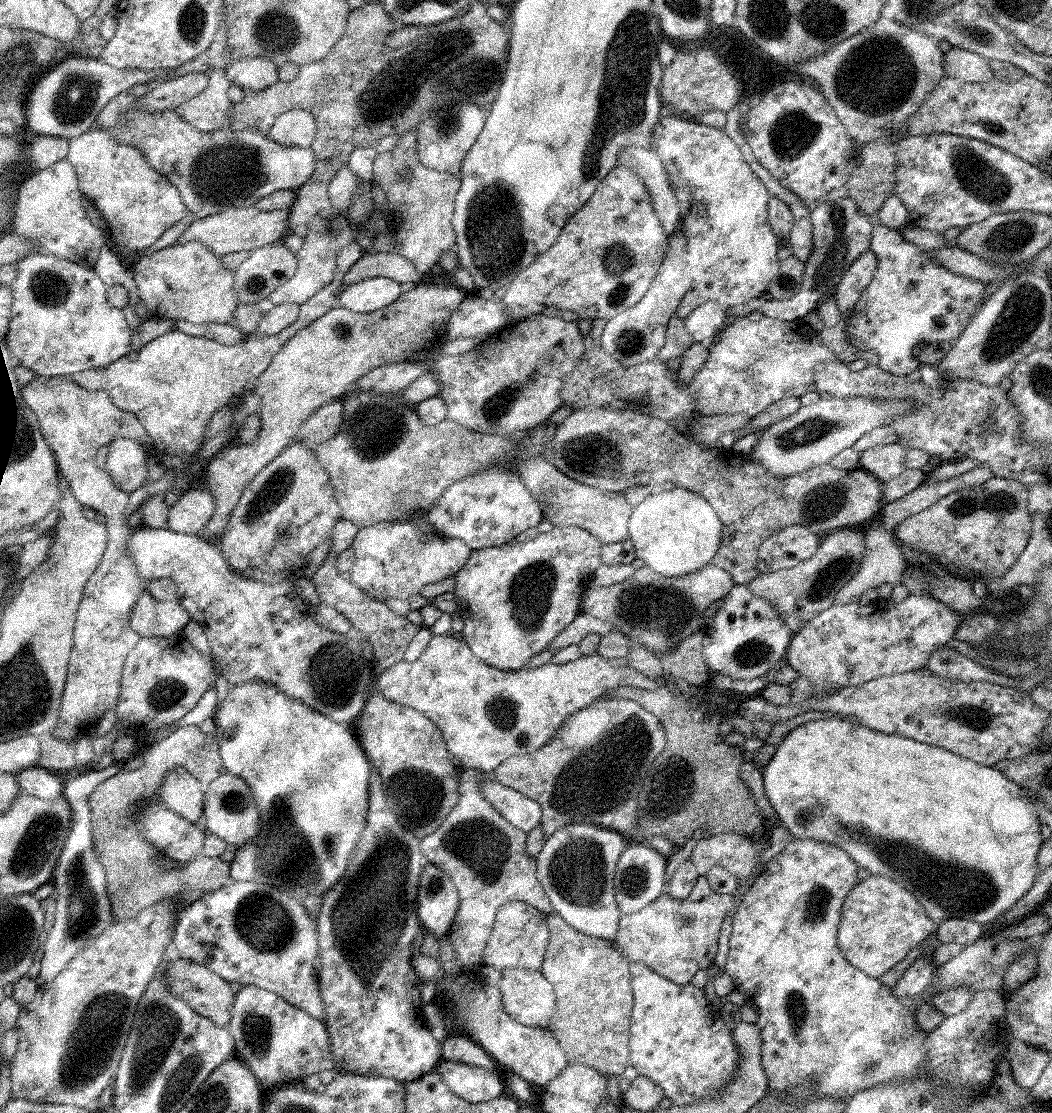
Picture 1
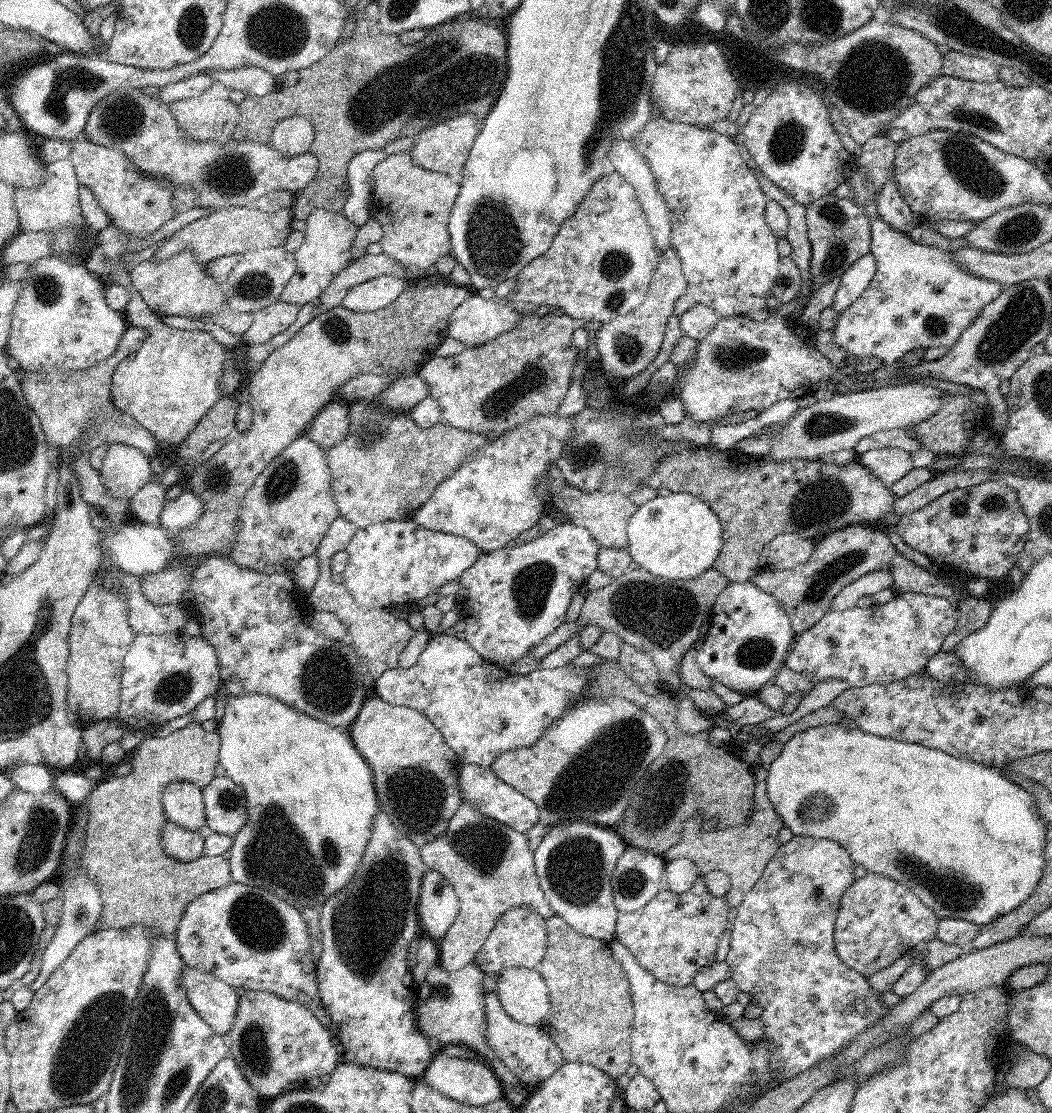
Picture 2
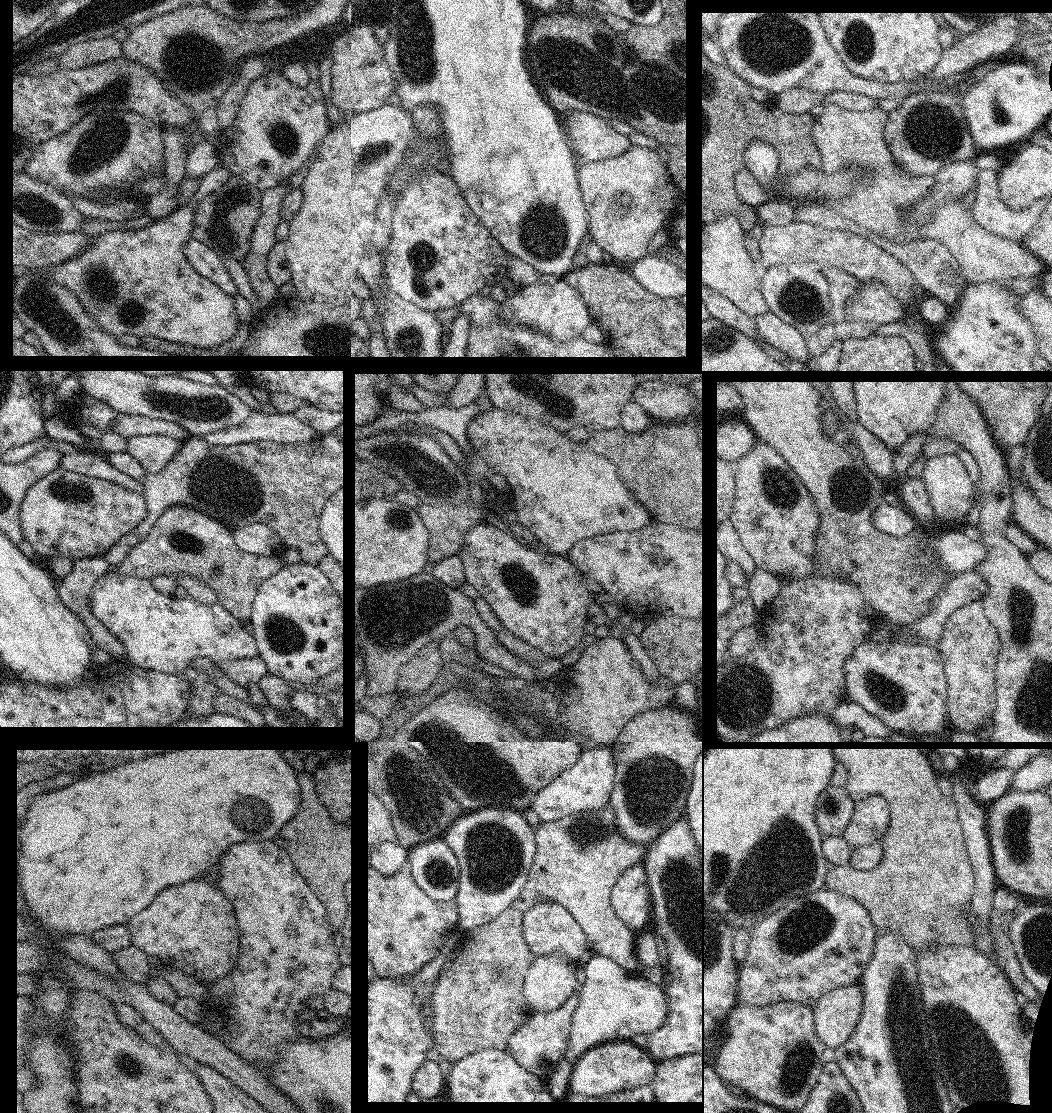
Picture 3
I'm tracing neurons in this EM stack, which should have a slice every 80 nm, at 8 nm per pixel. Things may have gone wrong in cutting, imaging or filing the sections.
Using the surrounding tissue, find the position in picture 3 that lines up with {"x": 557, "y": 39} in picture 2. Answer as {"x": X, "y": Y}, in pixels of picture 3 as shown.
{"x": 478, "y": 24}

